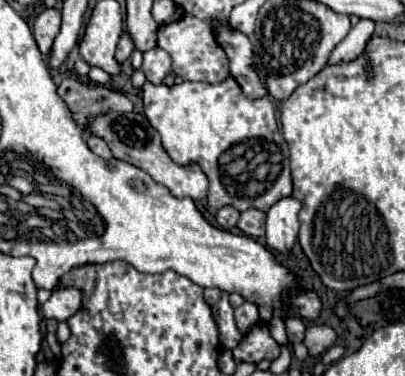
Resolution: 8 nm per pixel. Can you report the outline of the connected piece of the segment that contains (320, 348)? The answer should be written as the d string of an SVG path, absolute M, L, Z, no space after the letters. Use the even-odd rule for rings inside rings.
M309 324L309 326L307 326L303 344L307 346L311 358L317 358L317 356L325 354L325 352L333 346L333 342L335 342L335 332L333 332L333 328L321 328L321 326L317 326L317 324Z

